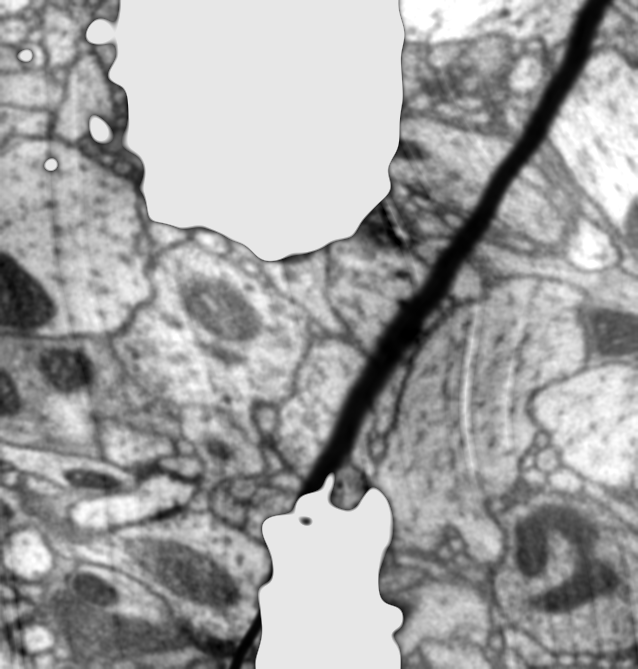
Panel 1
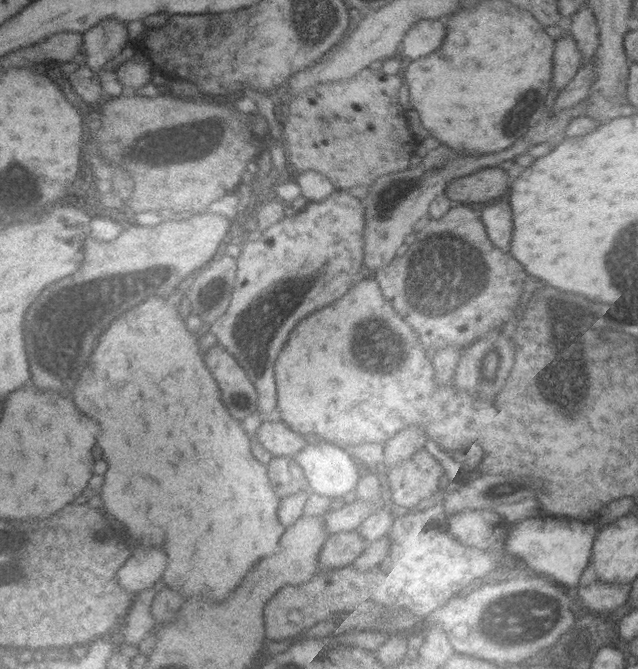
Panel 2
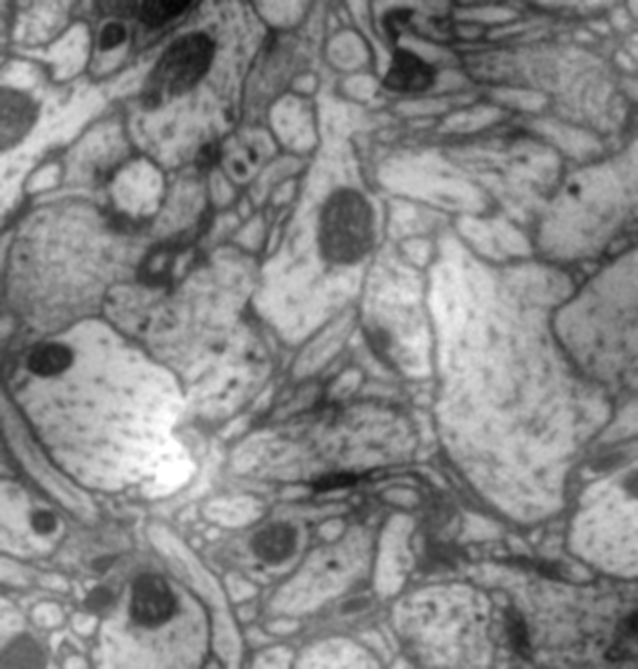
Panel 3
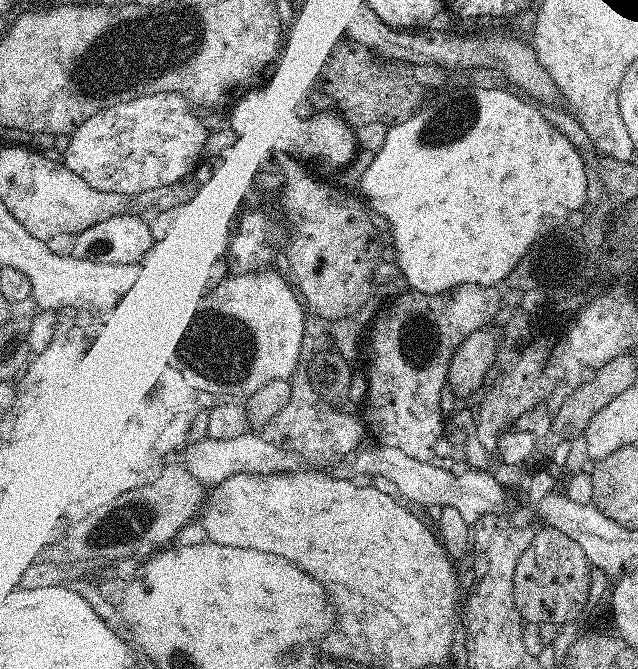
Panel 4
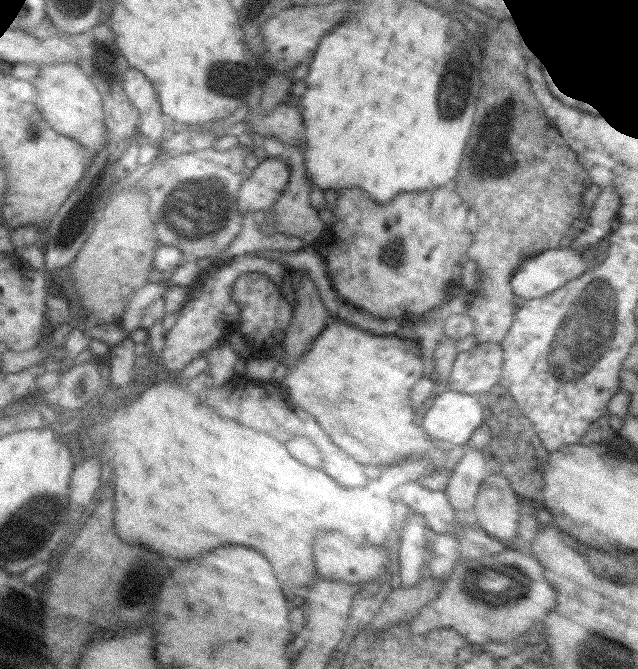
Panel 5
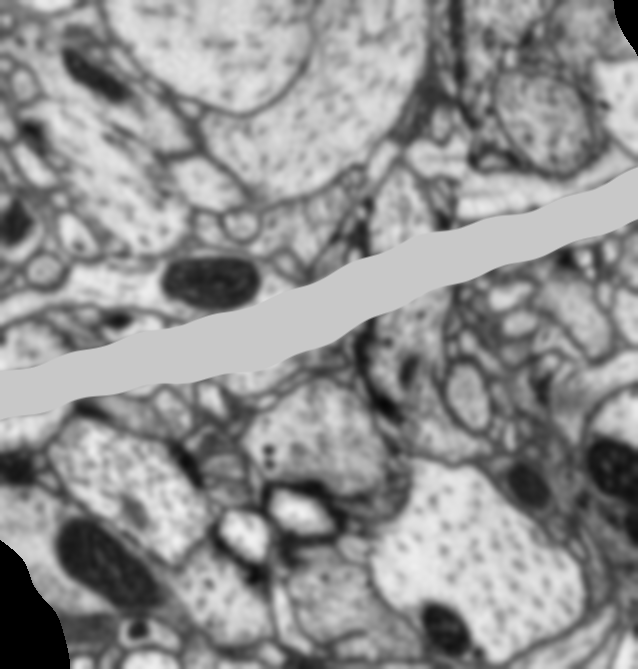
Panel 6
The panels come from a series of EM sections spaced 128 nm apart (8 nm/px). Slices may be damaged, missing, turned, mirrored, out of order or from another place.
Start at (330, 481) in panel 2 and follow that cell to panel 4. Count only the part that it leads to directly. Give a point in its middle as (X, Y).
(121, 239)

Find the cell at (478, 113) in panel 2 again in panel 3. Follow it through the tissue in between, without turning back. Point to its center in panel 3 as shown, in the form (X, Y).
(147, 660)

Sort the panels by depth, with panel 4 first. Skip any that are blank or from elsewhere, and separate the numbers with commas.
4, 6, 3, 5, 1, 2

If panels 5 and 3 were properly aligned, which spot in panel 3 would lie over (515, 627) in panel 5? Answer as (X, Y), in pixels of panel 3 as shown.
(411, 33)

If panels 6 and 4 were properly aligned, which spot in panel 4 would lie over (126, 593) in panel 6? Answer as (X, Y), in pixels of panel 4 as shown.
(120, 38)

